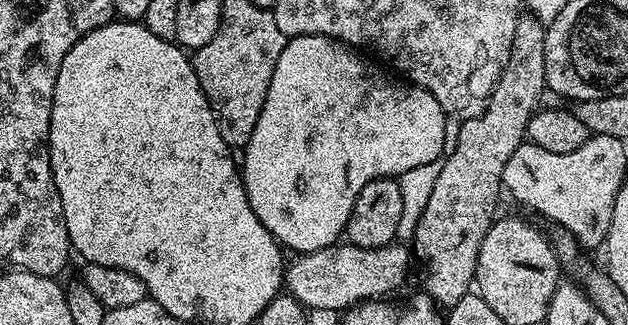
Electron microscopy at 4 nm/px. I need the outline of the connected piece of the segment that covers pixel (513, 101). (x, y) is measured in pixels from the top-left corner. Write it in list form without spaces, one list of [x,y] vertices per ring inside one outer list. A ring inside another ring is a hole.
[[[532,16],[518,17],[515,24],[515,36],[511,40],[505,66],[496,75],[497,87],[493,95],[488,95],[485,110],[479,116],[466,118],[459,125],[459,136],[453,150],[444,155],[439,176],[435,176],[435,188],[431,188],[431,197],[427,200],[427,208],[423,208],[423,216],[415,228],[411,239],[411,250],[421,261],[425,269],[424,293],[437,303],[438,307],[448,308],[460,300],[464,294],[470,293],[477,277],[477,261],[479,248],[483,248],[483,236],[487,236],[490,226],[495,221],[497,197],[503,194],[501,177],[507,160],[518,153],[521,141],[527,138],[529,122],[542,105],[541,97],[547,94],[545,84],[545,26]]]

